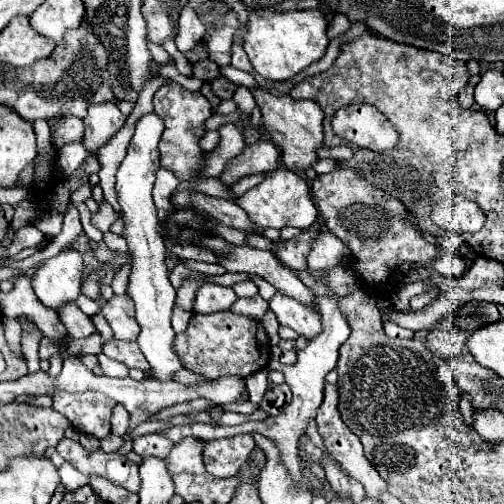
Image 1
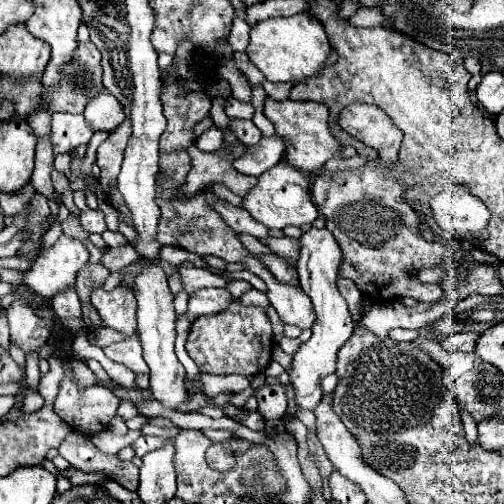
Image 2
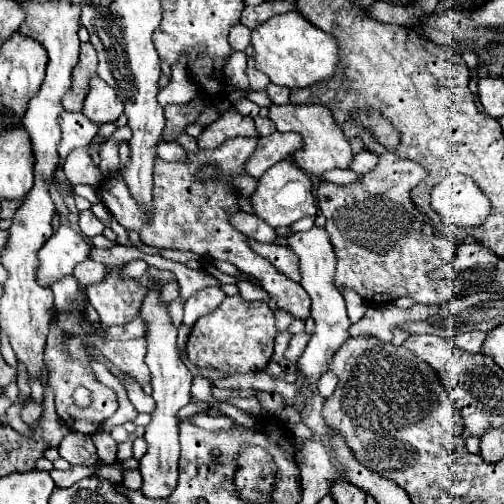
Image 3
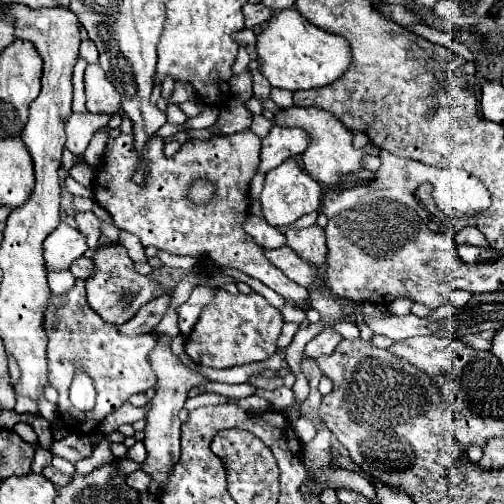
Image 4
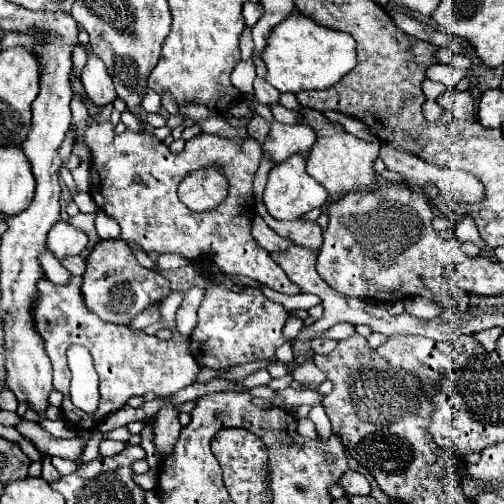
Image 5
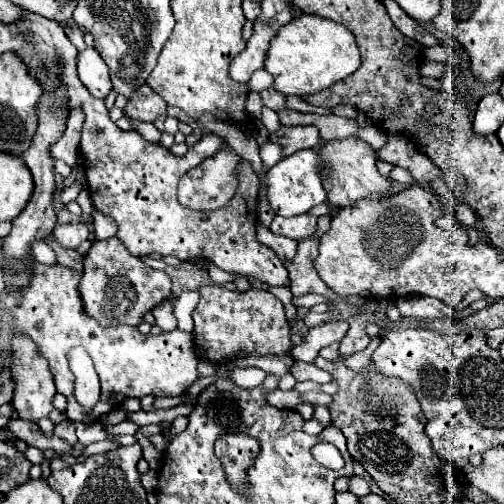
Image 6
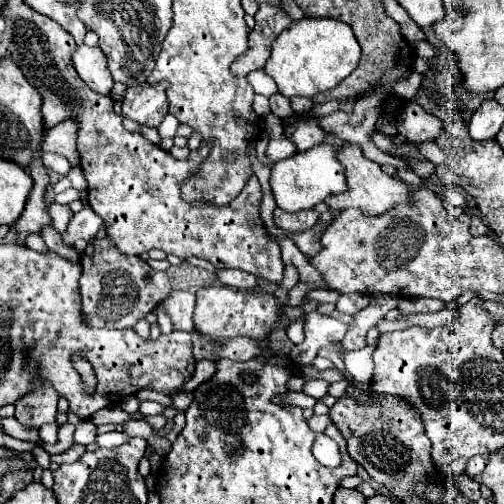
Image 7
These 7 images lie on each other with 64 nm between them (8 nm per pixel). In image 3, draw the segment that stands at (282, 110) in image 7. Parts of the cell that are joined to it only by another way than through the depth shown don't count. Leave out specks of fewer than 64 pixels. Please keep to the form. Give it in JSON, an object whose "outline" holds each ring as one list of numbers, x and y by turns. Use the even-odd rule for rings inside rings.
{"outline":[[254,66,248,68,248,80,250,80,250,90,256,90,256,92,264,92,270,84,270,80,260,70,256,70]]}

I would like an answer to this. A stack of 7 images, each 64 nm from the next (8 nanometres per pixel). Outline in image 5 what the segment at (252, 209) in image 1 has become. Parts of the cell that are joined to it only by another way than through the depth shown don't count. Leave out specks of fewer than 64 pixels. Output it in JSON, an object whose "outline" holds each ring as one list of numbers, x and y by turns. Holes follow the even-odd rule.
{"outline":[[294,154,288,160,276,164,270,174,268,174,268,182,266,182,266,190,264,190,264,204,268,208,268,214,276,220,294,220,304,216,308,210,324,206,328,200,328,192,322,184,318,184,308,172,306,172,306,164,308,164,308,156,306,154]]}

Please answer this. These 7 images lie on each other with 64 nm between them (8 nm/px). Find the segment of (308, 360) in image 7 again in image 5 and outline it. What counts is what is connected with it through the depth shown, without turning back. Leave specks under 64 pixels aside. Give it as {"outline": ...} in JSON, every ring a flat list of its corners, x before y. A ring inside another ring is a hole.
{"outline":[[334,324,332,328,324,330,322,334,318,334,318,338,332,338,332,340,344,340,350,334,354,334,354,326,352,324]]}

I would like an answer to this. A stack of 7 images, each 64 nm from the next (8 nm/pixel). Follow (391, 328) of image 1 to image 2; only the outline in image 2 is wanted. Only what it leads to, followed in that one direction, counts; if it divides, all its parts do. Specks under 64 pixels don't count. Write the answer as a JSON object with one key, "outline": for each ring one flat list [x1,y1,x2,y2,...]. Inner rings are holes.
{"outline":[[394,328,390,338,396,340,396,342,410,342,410,340,418,338,418,330,400,330,400,328]]}

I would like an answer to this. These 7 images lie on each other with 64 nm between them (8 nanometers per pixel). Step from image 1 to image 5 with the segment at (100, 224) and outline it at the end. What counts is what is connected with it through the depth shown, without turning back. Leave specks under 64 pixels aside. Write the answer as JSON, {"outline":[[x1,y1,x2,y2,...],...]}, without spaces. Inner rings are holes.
{"outline":[[78,214,78,216,72,216,72,218,68,218,68,224,72,224,72,226,76,226,76,228,80,228,80,230,84,230,86,234,88,234,88,246,92,248,100,238,98,238,98,234,96,234,96,228,94,228,94,214]]}

